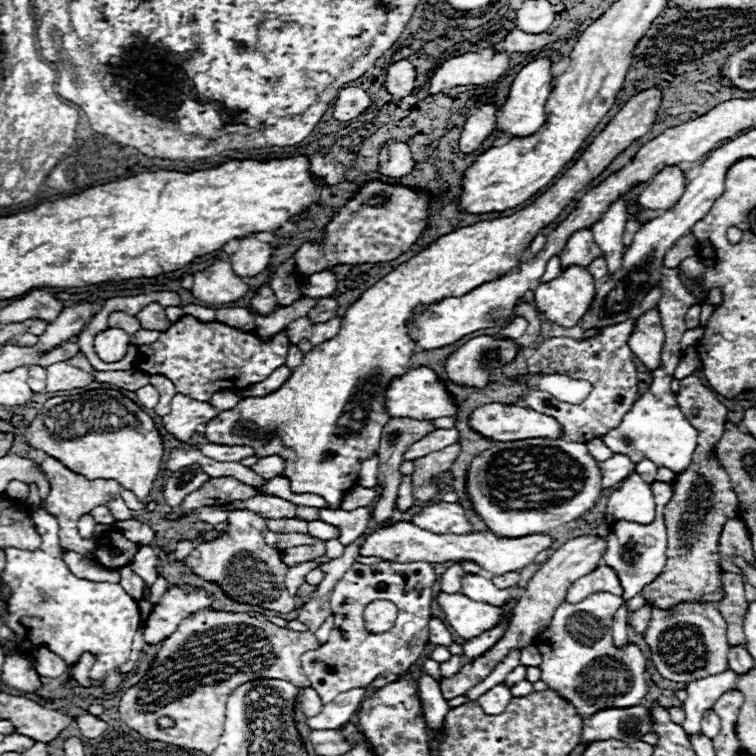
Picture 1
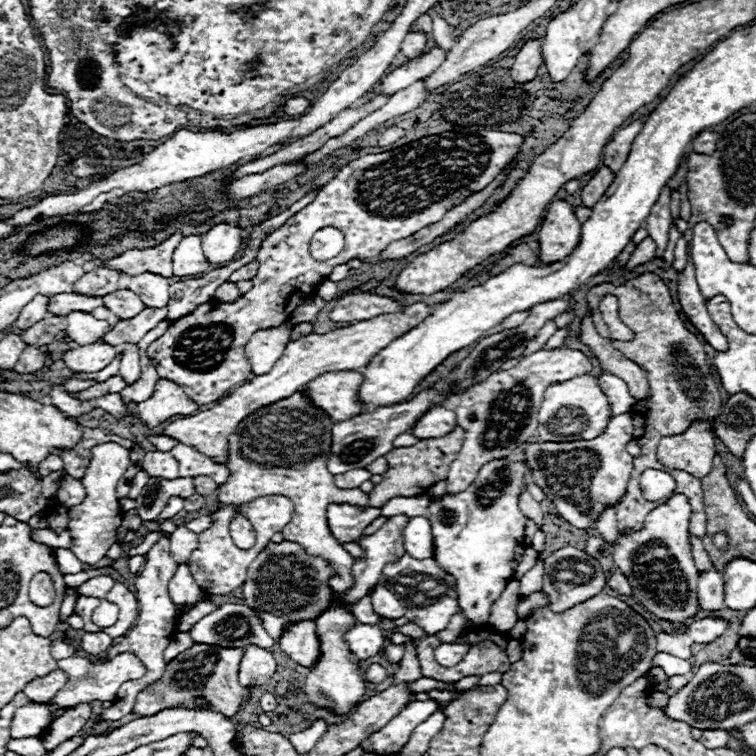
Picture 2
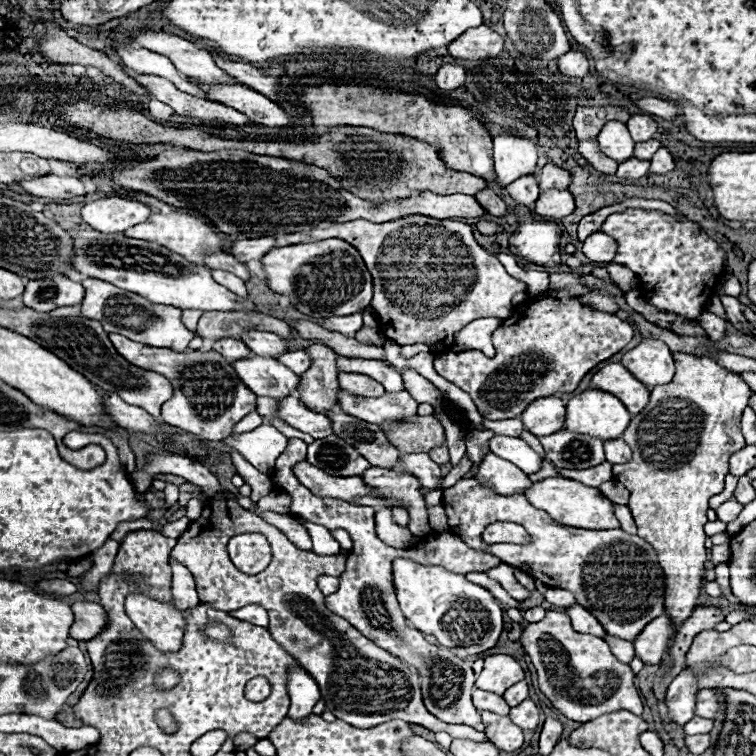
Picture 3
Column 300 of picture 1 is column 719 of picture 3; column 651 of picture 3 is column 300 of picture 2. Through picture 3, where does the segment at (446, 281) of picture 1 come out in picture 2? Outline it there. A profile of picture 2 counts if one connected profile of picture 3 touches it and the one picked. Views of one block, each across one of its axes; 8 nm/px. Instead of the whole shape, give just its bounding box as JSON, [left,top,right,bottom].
[218,392,368,592]

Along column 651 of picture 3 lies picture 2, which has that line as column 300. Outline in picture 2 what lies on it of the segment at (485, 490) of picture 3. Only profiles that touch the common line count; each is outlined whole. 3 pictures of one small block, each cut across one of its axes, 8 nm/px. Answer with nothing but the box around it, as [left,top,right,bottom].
[242,542,336,642]

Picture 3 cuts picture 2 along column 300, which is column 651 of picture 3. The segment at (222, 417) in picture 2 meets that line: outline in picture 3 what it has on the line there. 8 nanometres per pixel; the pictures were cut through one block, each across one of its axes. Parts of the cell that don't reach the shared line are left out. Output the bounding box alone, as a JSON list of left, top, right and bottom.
[622,338,674,388]

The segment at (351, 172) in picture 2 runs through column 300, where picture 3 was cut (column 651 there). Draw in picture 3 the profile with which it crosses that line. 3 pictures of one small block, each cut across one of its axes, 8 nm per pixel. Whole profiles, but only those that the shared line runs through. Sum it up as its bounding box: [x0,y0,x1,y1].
[602,208,726,320]

